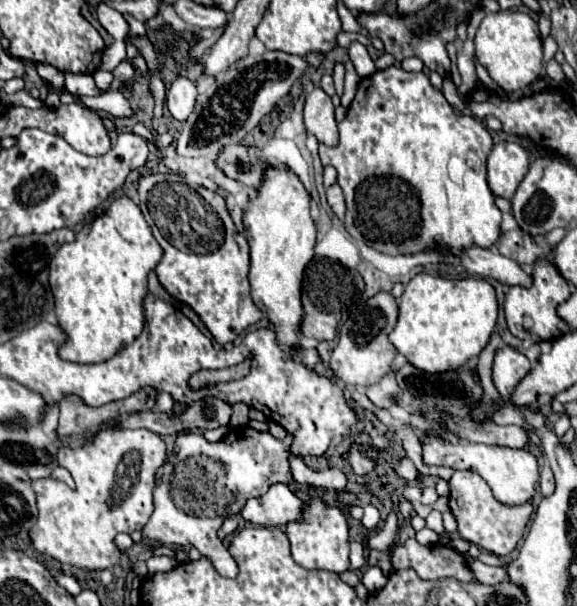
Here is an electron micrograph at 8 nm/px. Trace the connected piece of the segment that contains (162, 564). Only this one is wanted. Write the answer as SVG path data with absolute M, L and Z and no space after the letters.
M151 557L147 561L147 569L149 569L149 575L153 573L169 573L177 567L177 561L171 559L171 557Z

